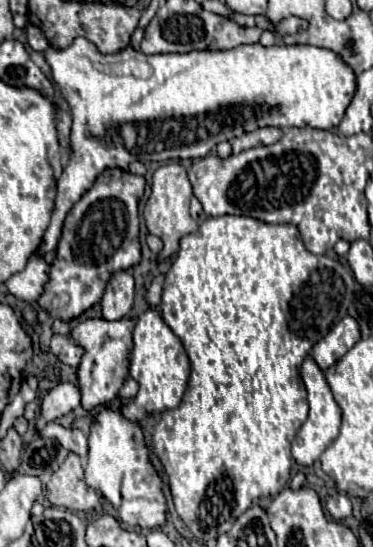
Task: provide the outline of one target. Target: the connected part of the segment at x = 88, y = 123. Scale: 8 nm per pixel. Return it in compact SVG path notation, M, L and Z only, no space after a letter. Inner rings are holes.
M76 38L72 42L72 46L68 46L66 50L48 48L48 52L44 56L46 56L46 62L52 68L54 82L58 84L58 88L66 96L66 100L70 104L70 110L72 110L72 136L70 136L70 140L72 140L72 156L70 156L68 164L66 164L66 168L64 168L60 180L58 180L58 194L56 194L56 206L54 206L54 212L52 212L52 222L50 222L48 230L46 230L42 246L40 246L42 254L56 248L56 244L60 240L60 232L62 232L62 222L64 222L68 210L94 184L94 178L98 174L102 174L102 170L108 170L108 168L126 170L128 164L134 162L134 160L140 160L140 162L168 162L168 160L204 158L216 148L218 142L229 140L245 131L256 130L260 126L278 126L278 128L286 128L286 126L306 128L308 126L308 128L318 128L318 130L334 130L342 122L346 106L350 104L350 98L354 96L354 90L356 90L354 72L332 50L318 48L318 46L300 46L300 44L294 44L294 46L270 46L270 48L264 48L262 44L250 44L250 46L238 46L238 50L218 50L218 52L202 50L202 52L190 52L190 54L154 54L154 56L146 56L142 52L136 52L132 46L120 50L118 54L100 54L92 42L88 42L86 38ZM132 68L142 68L142 74L134 74ZM224 124L226 126L236 124L236 126L224 127Z

